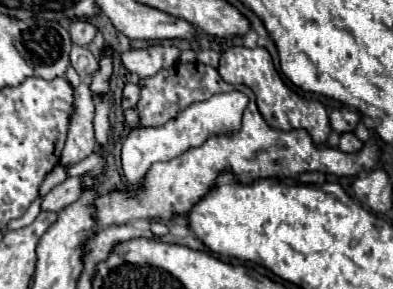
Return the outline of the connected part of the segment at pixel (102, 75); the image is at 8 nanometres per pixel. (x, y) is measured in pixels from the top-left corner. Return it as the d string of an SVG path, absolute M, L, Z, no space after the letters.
M105 50L103 56L99 58L99 70L91 80L91 90L93 94L107 92L109 90L109 76L111 76L111 52Z

